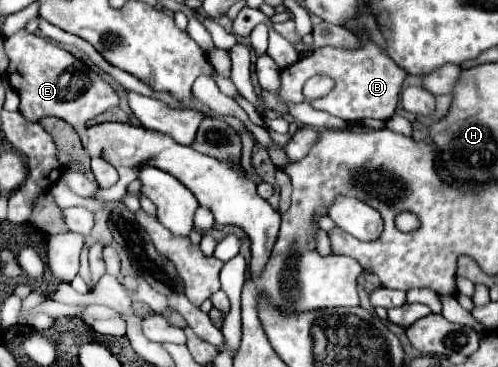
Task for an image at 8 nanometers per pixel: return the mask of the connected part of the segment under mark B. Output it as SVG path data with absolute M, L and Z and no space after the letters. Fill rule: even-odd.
M362 41L362 49L356 49L356 51L322 47L322 49L316 49L312 57L300 59L298 63L282 69L278 93L270 93L270 91L262 89L264 105L282 117L288 115L290 103L302 103L304 101L302 87L304 87L306 79L310 79L314 75L332 77L336 81L336 87L324 99L312 101L312 107L326 111L334 117L340 117L344 121L356 123L362 119L384 119L386 121L394 115L394 109L398 103L398 93L402 89L406 71L402 71L402 67L398 67L380 47L376 47L370 41Z

